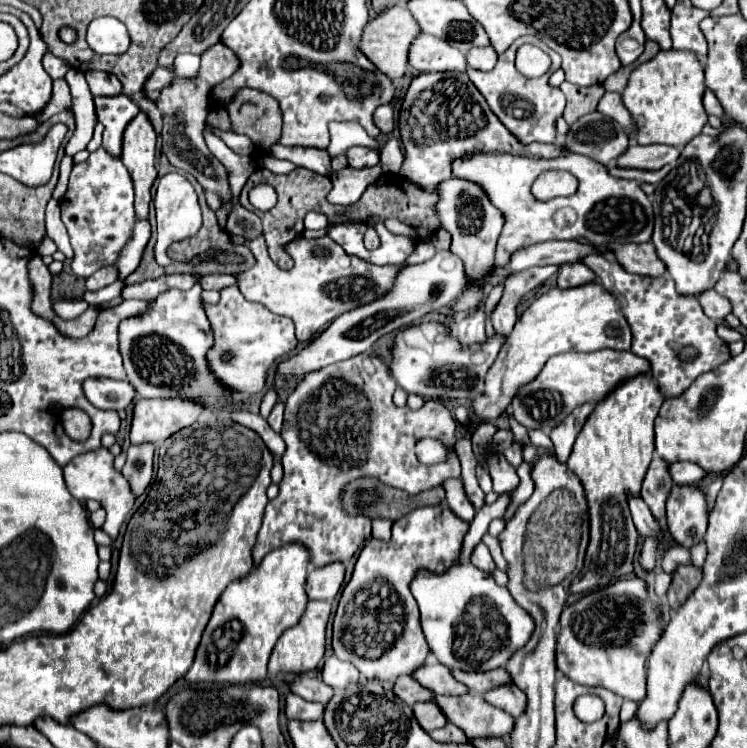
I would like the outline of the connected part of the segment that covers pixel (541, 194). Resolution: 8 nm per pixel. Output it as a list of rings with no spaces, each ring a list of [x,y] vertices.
[[[551,170],[543,172],[531,186],[531,192],[539,200],[555,198],[555,196],[571,196],[577,190],[577,180],[569,172]]]

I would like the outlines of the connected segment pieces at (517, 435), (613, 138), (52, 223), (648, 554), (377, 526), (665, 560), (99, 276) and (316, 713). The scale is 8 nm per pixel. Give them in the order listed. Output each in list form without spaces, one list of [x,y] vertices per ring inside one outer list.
[[[510,411],[506,412],[506,415],[509,417],[510,421],[510,429],[514,435],[514,442],[521,442],[524,446],[530,444],[530,440],[528,437],[527,429],[524,426],[521,426],[514,418]]]
[[[591,112],[579,118],[565,136],[565,148],[575,154],[587,154],[591,160],[615,162],[629,146],[627,132],[609,116]]]
[[[51,198],[49,204],[47,204],[45,222],[47,222],[47,236],[57,244],[57,248],[65,254],[65,258],[71,260],[71,258],[73,258],[73,248],[71,248],[71,244],[69,244],[67,228],[65,228],[65,224],[61,222],[61,216],[59,216],[59,202],[57,202],[55,198]]]
[[[645,538],[643,542],[643,550],[641,550],[641,566],[645,570],[651,570],[655,566],[655,540],[651,538]]]
[[[377,518],[373,520],[373,536],[379,538],[379,540],[389,540],[391,538],[391,520],[383,520],[383,518]]]
[[[676,545],[667,550],[661,560],[661,568],[666,573],[672,573],[680,564],[690,565],[689,549]]]
[[[117,270],[111,271],[97,271],[93,274],[93,278],[89,278],[87,280],[87,290],[91,290],[91,292],[95,292],[95,290],[101,290],[101,288],[105,288],[109,286],[109,284],[115,282],[117,280]]]
[[[289,694],[285,702],[285,714],[293,720],[319,720],[323,716],[323,708],[325,704],[307,702],[295,694]]]

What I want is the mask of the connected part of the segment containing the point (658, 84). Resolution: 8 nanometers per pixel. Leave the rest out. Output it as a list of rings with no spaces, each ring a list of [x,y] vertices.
[[[661,50],[655,58],[631,72],[623,90],[623,104],[631,112],[637,130],[631,136],[639,144],[669,144],[683,148],[689,140],[701,134],[707,114],[703,108],[703,64],[695,52]]]

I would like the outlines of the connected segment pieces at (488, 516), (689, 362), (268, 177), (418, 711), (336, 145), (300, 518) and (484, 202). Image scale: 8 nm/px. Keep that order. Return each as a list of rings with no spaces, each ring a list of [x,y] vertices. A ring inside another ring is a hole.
[[[505,492],[505,494],[501,494],[493,504],[485,504],[481,510],[477,510],[477,514],[475,514],[471,526],[469,526],[469,532],[467,532],[467,536],[463,538],[463,548],[461,548],[459,558],[457,558],[455,564],[469,562],[475,546],[481,542],[481,538],[483,538],[483,534],[487,532],[491,520],[503,518],[503,514],[505,514],[505,510],[507,510],[509,504],[511,504],[511,492]]]
[[[597,254],[585,256],[583,264],[599,276],[603,288],[611,292],[611,296],[615,296],[615,300],[619,302],[633,332],[631,352],[651,362],[651,374],[665,398],[679,396],[699,374],[715,370],[731,358],[729,344],[715,334],[715,322],[703,314],[703,308],[699,308],[699,302],[695,298],[679,296],[671,278],[629,274],[621,264],[609,262],[607,258]],[[681,348],[693,348],[695,356],[681,360]]]
[[[259,168],[257,174],[251,174],[249,184],[255,186],[255,184],[261,184],[261,182],[271,184],[279,194],[277,206],[273,206],[269,212],[261,212],[263,236],[265,236],[267,246],[269,246],[269,256],[277,266],[291,268],[293,260],[285,252],[285,246],[303,232],[303,218],[305,218],[307,212],[313,210],[313,212],[325,214],[331,224],[339,222],[339,216],[335,214],[337,208],[325,200],[325,196],[327,196],[327,176],[321,176],[321,174],[317,174],[313,170],[307,170],[307,168],[295,168],[293,172],[289,172],[285,176],[277,176],[277,174],[273,174],[273,172],[265,170],[265,168]]]
[[[435,702],[415,704],[413,706],[413,712],[415,712],[415,718],[417,718],[417,722],[421,724],[421,728],[425,732],[431,732],[435,728],[443,728],[447,724],[447,718],[443,716],[441,708]]]
[[[359,122],[329,124],[329,136],[331,136],[331,144],[327,146],[327,154],[331,158],[343,154],[351,146],[367,146],[367,148],[375,148],[377,152],[381,150],[379,142],[375,138],[369,138]]]
[[[369,352],[357,354],[349,360],[341,360],[335,364],[329,364],[327,368],[309,372],[303,382],[293,390],[293,394],[287,398],[285,404],[285,422],[281,430],[281,438],[287,444],[287,450],[283,454],[283,480],[279,484],[279,496],[271,500],[265,508],[263,526],[259,530],[255,548],[253,548],[253,564],[259,566],[259,562],[269,554],[271,550],[277,550],[287,544],[301,544],[311,554],[311,564],[315,568],[333,564],[333,562],[347,562],[369,538],[371,538],[371,520],[367,518],[351,518],[341,508],[341,488],[359,476],[377,476],[383,484],[395,486],[399,490],[405,490],[407,494],[419,494],[423,490],[441,486],[447,478],[459,478],[461,466],[457,456],[451,456],[445,464],[425,466],[419,464],[415,456],[415,444],[421,438],[433,436],[453,442],[453,430],[457,424],[453,424],[451,412],[435,402],[427,400],[423,408],[411,410],[411,408],[399,408],[393,404],[393,392],[395,392],[395,380],[389,376],[387,366],[375,358]]]
[[[459,178],[445,180],[443,184],[439,184],[439,196],[441,200],[437,204],[437,214],[441,218],[441,226],[451,232],[453,236],[451,252],[455,252],[463,260],[469,280],[467,288],[463,288],[463,292],[459,294],[459,300],[451,304],[451,310],[465,316],[467,312],[479,308],[479,304],[483,302],[483,294],[485,294],[483,280],[495,270],[493,258],[495,258],[495,244],[503,228],[503,214],[495,210],[495,206],[491,206],[487,194],[477,184],[467,180],[459,180]]]

